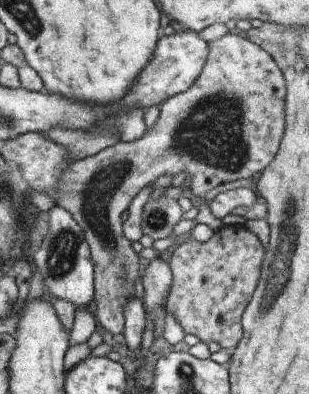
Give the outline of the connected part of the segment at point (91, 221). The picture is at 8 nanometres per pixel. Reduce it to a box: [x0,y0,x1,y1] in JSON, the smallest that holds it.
[56,32,286,334]

